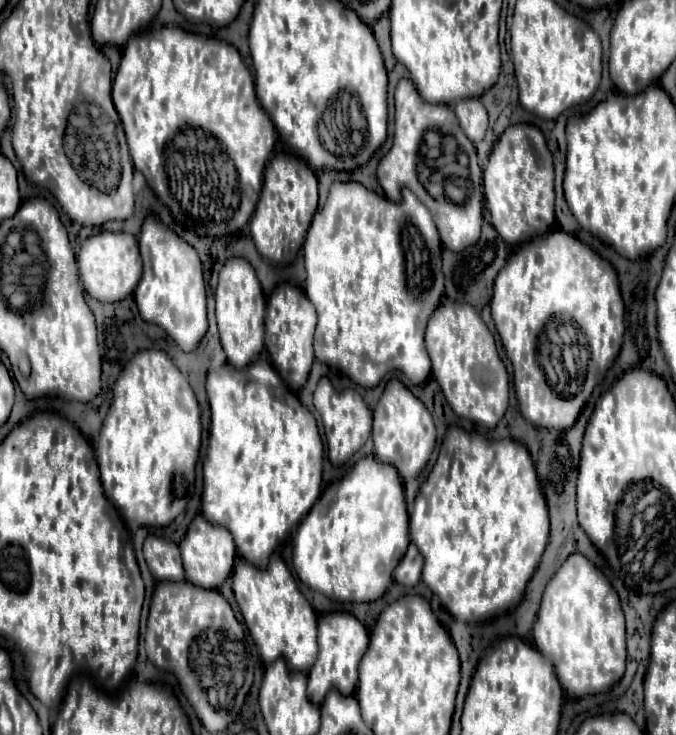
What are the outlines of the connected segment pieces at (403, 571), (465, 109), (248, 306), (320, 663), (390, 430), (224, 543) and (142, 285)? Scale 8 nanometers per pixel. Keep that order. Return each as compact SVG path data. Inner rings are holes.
M410 542L406 556L400 560L398 568L394 570L396 582L402 584L402 586L416 586L418 580L420 580L420 576L422 576L422 564L424 564L422 554L418 552L416 544Z
M480 98L458 100L454 106L454 112L456 112L466 136L470 136L472 142L480 142L488 128L488 114L486 114L486 108L482 106Z
M240 256L228 258L218 274L218 288L214 298L216 298L218 332L226 358L234 368L244 368L246 364L254 362L256 356L260 356L264 350L266 298L252 264Z
M348 612L322 614L318 620L318 644L320 654L308 672L308 698L316 706L322 704L330 688L336 688L342 694L354 694L358 682L358 664L368 648L368 630L356 616Z
M392 378L386 384L380 396L380 402L374 408L372 438L374 438L376 458L396 466L404 480L416 478L432 454L432 448L436 442L434 420L426 410L424 402L420 402L398 378Z
M198 514L188 526L188 532L180 542L180 552L182 552L186 580L202 588L220 588L222 580L232 572L236 558L236 546L228 528L220 524L210 524L202 514Z
M154 214L146 216L138 244L144 260L144 274L134 292L140 316L162 326L182 350L194 350L208 330L206 286L196 248L178 238L170 228L156 220Z

